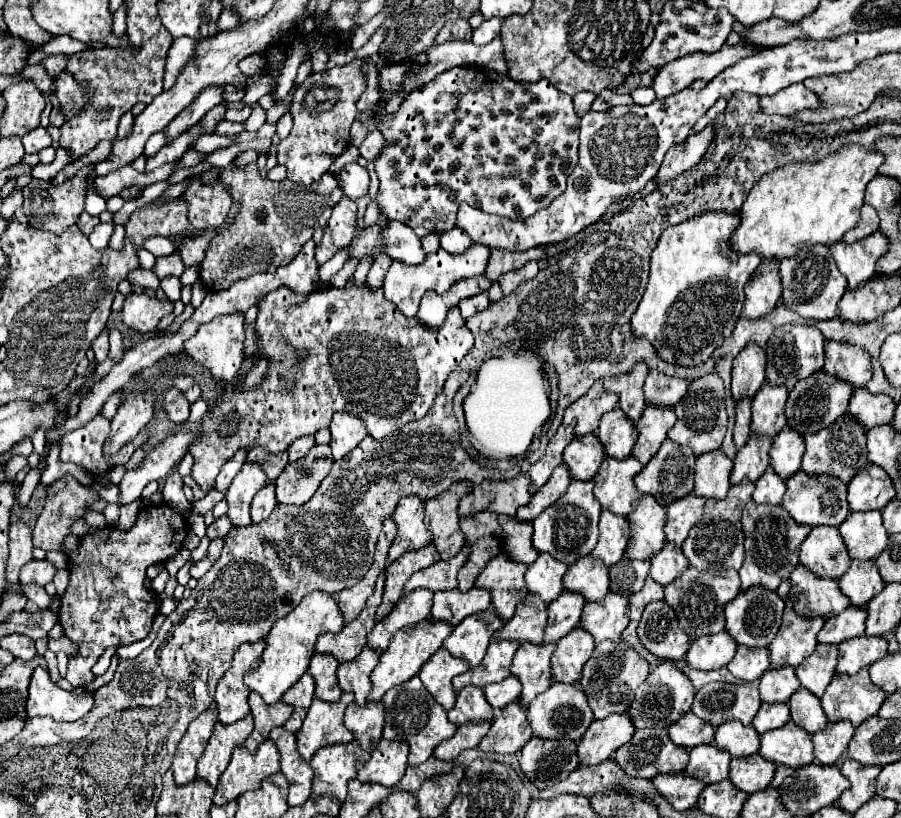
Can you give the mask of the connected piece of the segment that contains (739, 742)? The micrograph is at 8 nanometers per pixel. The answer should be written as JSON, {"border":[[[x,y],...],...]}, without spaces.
{"border":[[[728,721],[716,729],[714,745],[726,749],[732,757],[748,757],[758,753],[760,737],[754,727],[744,727],[738,721]]]}

